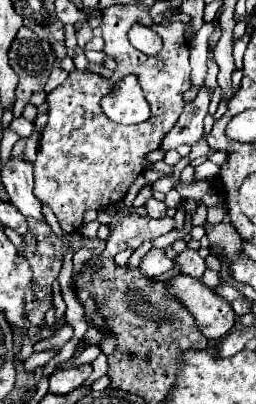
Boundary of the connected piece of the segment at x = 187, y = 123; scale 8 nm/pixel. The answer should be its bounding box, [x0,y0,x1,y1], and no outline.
[163,87,211,151]

